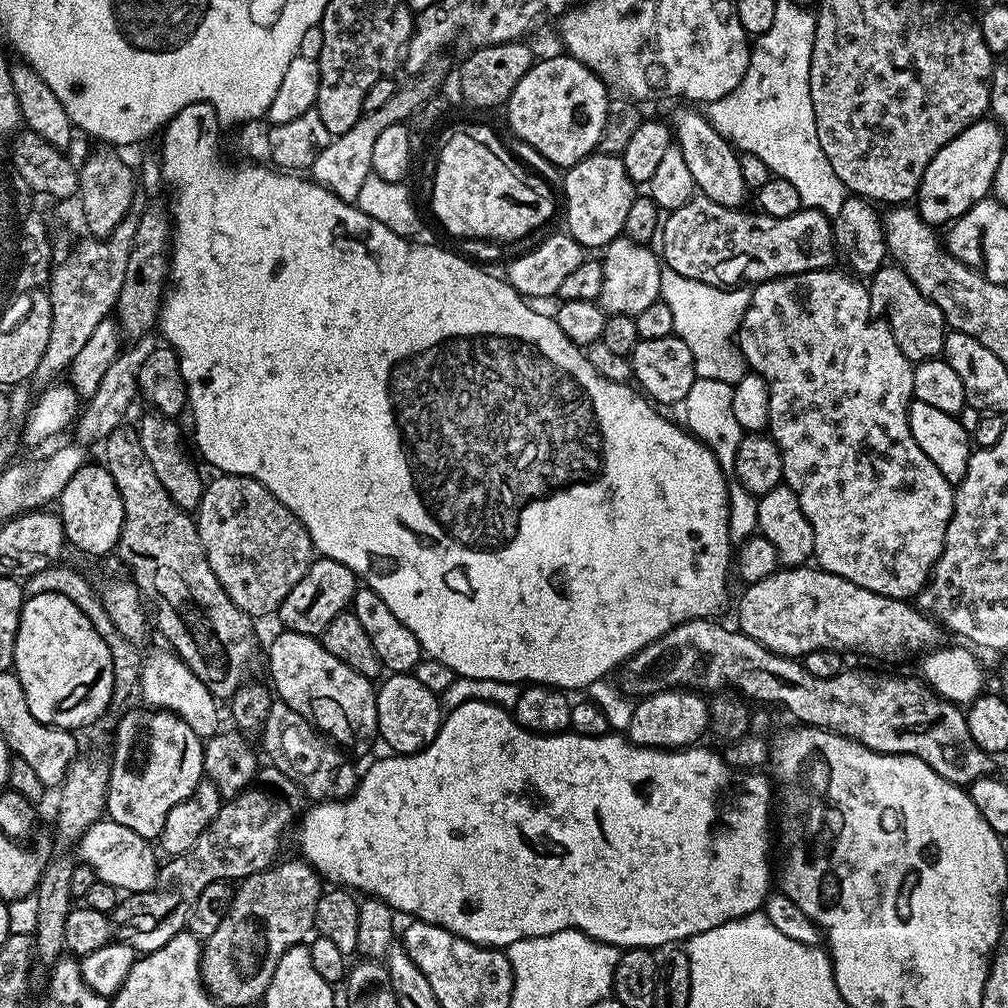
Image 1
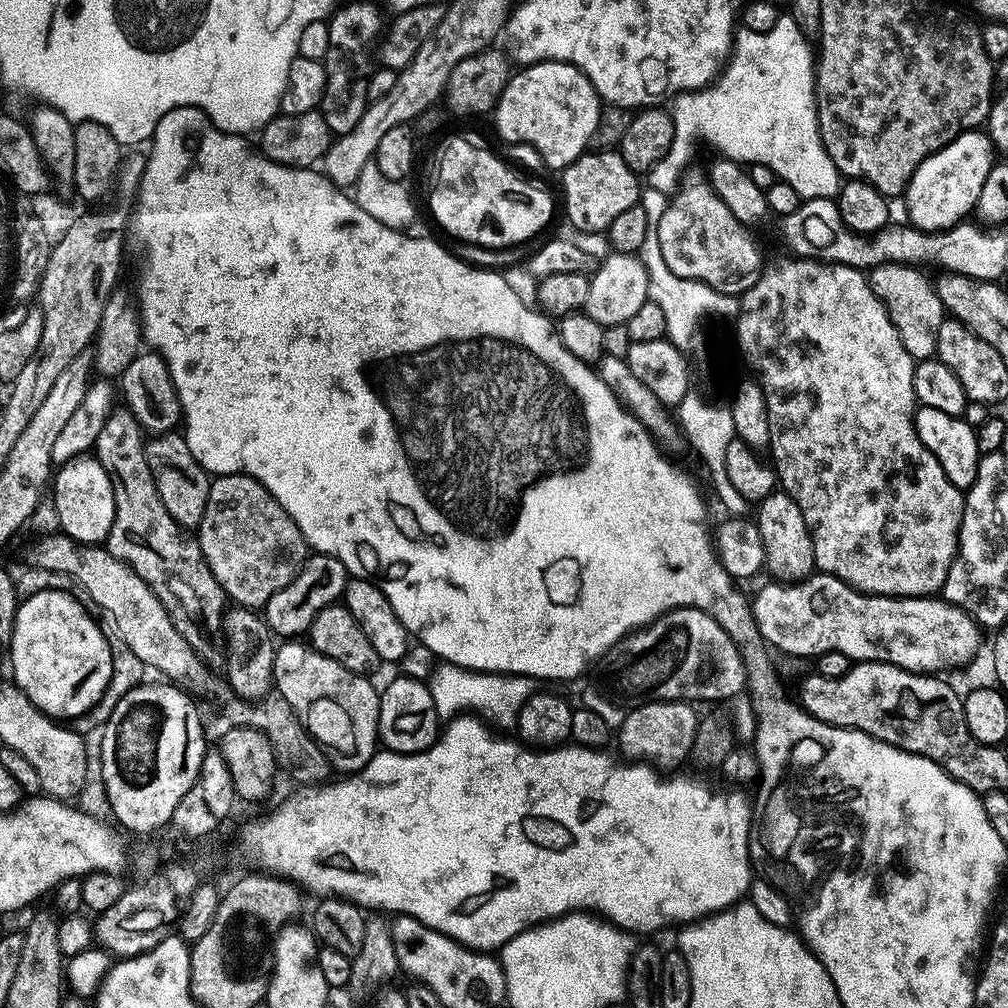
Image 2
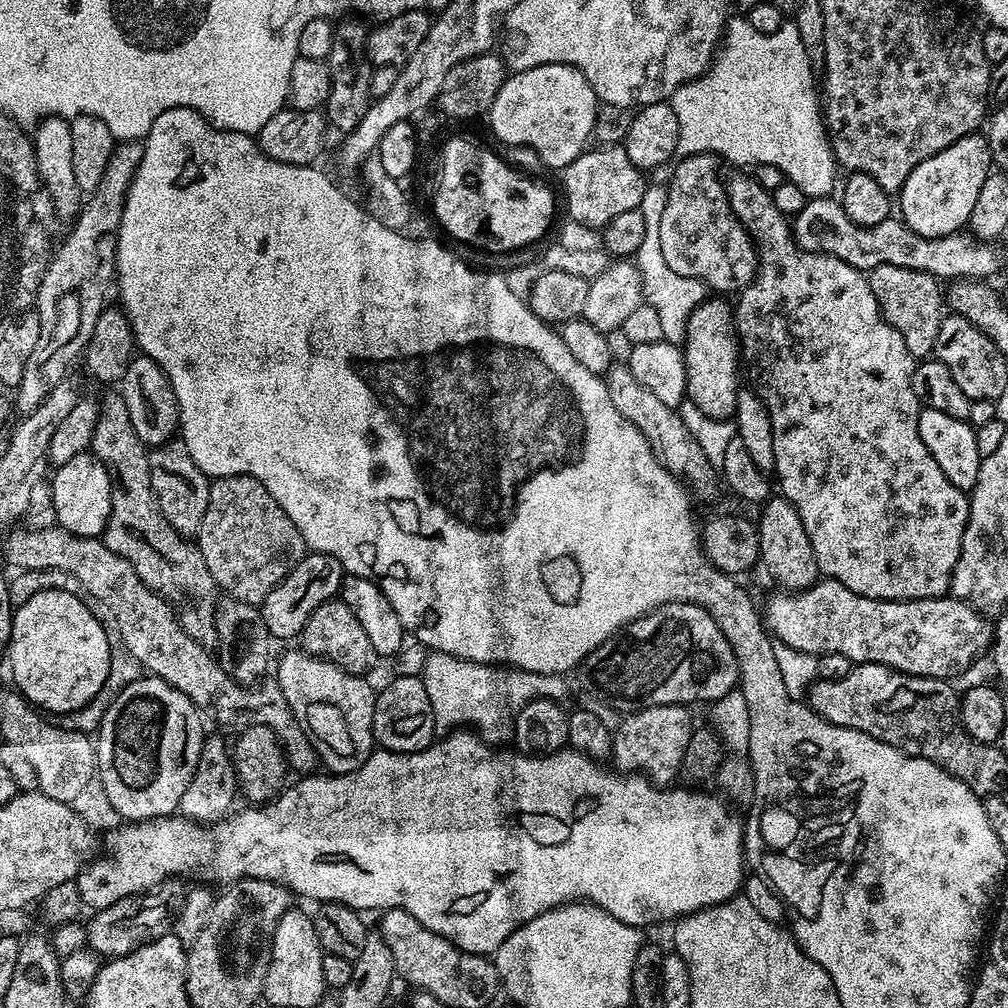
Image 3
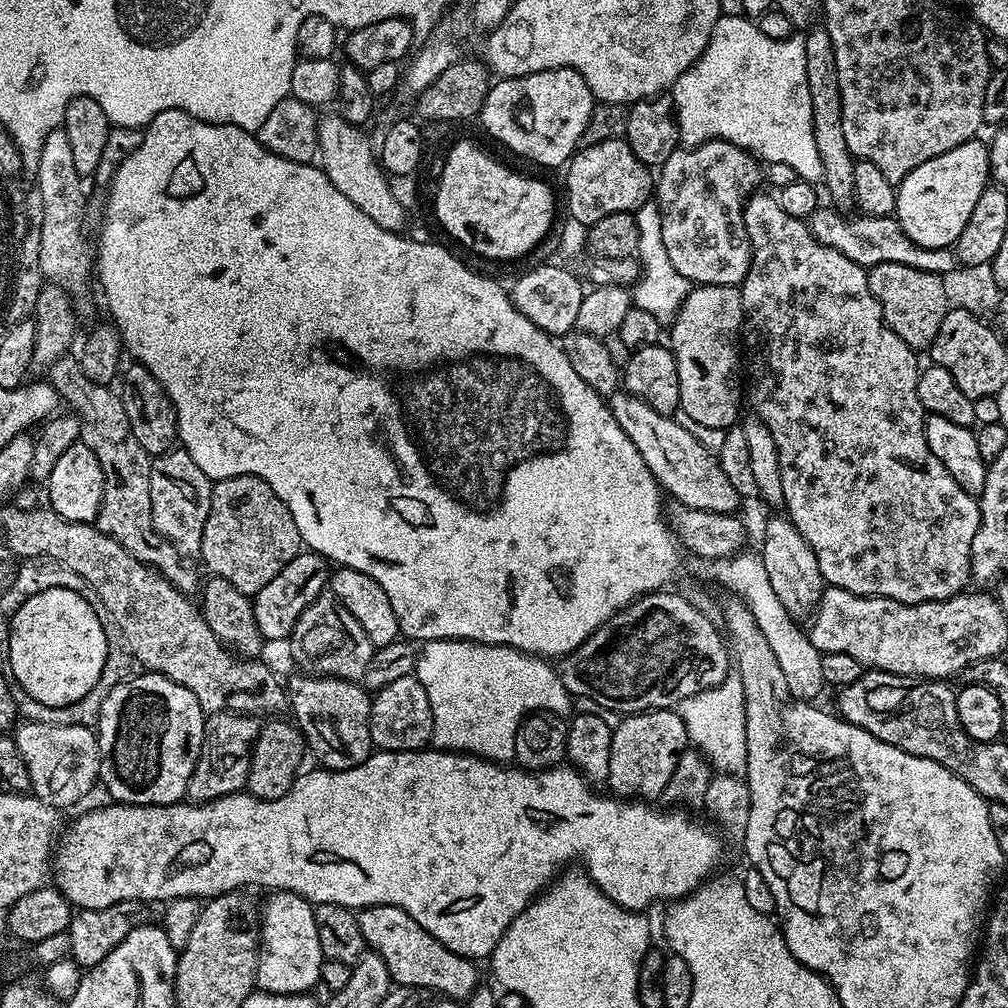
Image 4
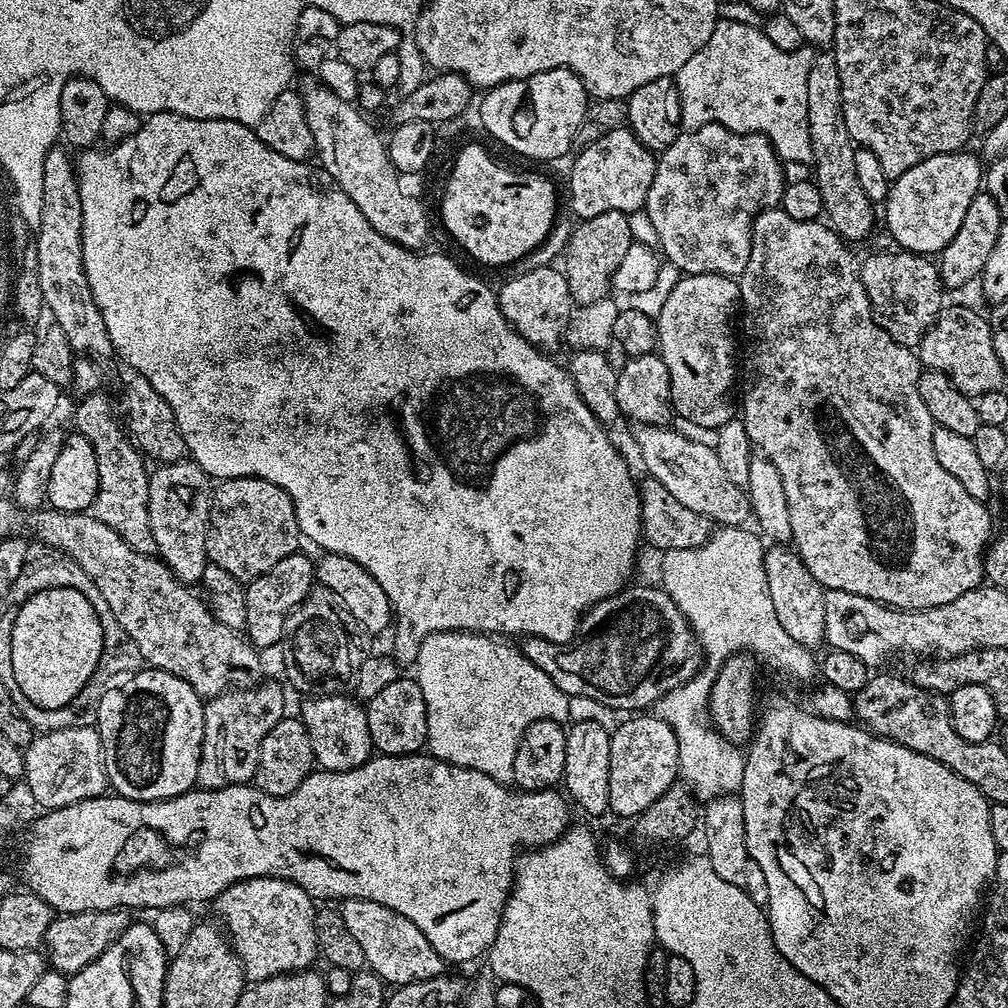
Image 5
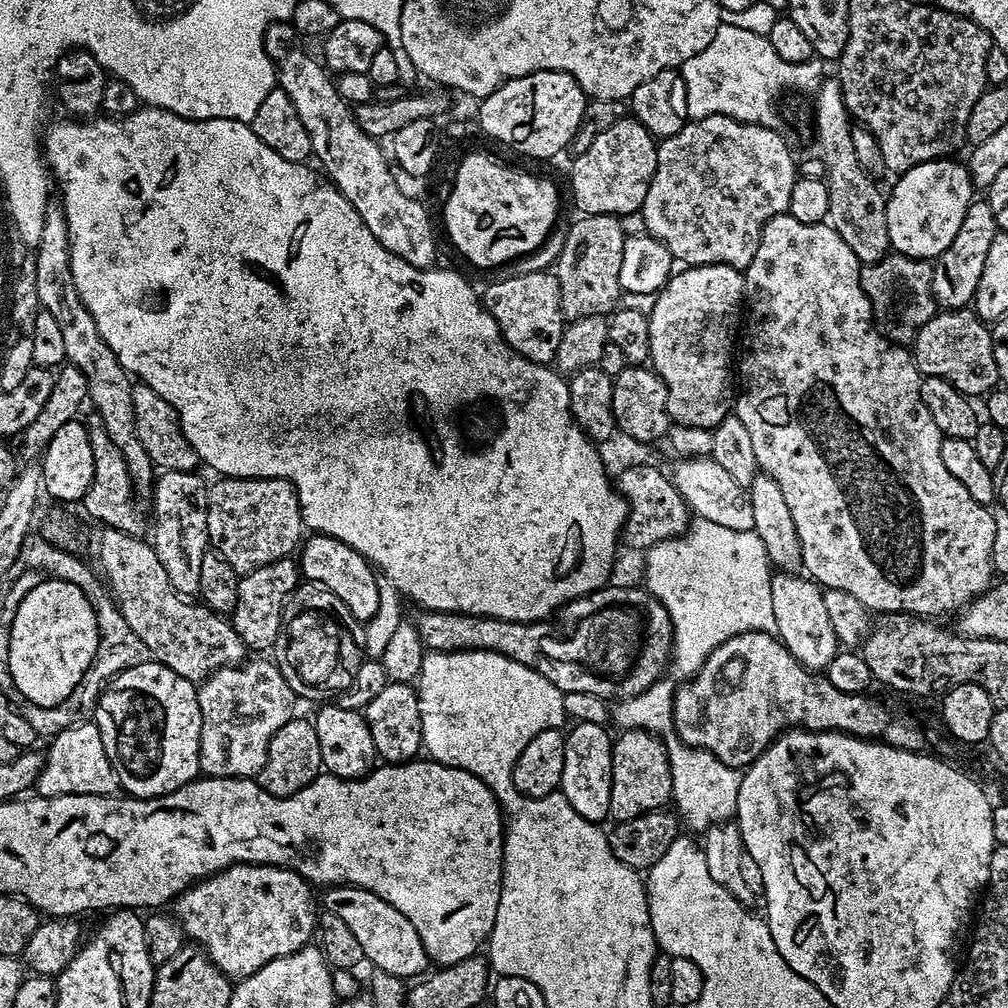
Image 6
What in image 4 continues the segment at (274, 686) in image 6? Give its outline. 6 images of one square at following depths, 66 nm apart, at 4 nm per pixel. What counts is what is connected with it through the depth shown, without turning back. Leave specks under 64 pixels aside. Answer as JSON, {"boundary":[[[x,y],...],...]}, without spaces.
{"boundary":[[[213,712],[204,722],[204,741],[194,774],[188,780],[187,799],[192,802],[217,800],[241,791],[248,783],[250,749],[262,727],[255,715],[242,712]]]}

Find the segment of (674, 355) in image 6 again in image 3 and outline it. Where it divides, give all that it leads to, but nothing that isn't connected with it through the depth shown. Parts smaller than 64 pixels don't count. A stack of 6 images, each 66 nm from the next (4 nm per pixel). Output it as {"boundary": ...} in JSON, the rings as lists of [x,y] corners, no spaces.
{"boundary":[[[705,299],[689,314],[685,327],[682,351],[686,362],[686,378],[688,379],[687,399],[702,414],[710,418],[726,420],[736,415],[736,356],[738,360],[738,337],[736,321],[731,307],[723,304],[723,299]]]}

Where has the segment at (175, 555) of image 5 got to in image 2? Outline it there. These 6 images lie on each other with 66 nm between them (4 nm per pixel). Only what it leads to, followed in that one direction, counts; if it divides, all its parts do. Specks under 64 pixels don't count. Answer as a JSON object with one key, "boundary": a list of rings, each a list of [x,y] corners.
{"boundary":[[[176,430],[153,435],[145,443],[144,453],[150,466],[150,474],[154,474],[154,486],[158,486],[162,506],[170,510],[181,529],[199,529],[202,514],[206,510],[206,498],[210,494],[210,476],[196,461],[194,454],[190,454],[190,446],[183,435]]]}

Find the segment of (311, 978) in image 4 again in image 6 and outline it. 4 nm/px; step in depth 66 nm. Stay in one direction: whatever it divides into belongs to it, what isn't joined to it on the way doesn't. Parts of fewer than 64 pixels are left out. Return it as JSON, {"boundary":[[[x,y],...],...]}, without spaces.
{"boundary":[[[232,864],[191,888],[185,888],[175,897],[174,905],[184,923],[183,935],[187,939],[189,936],[193,945],[203,948],[225,976],[239,982],[266,966],[266,962],[296,952],[313,939],[318,916],[315,911],[312,913],[312,896],[308,888],[309,881],[290,868],[280,868],[276,864]]]}

